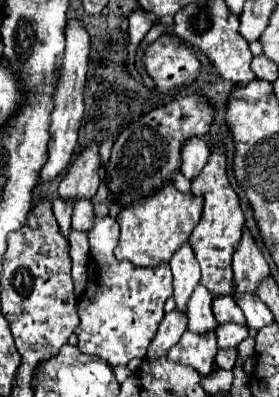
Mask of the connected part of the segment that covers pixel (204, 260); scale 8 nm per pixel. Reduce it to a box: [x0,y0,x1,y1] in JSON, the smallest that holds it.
[190,147,244,297]

